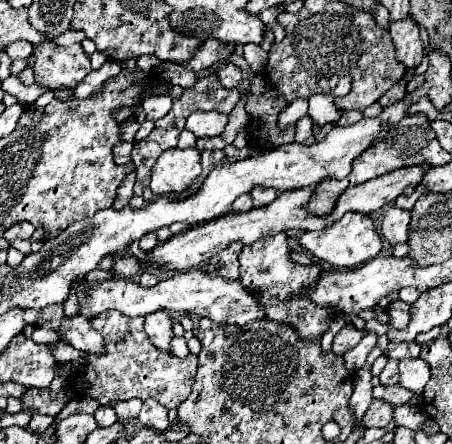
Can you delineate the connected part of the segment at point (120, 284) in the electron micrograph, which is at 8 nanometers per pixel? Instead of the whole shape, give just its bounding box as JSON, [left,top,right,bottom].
[77,270,265,324]

